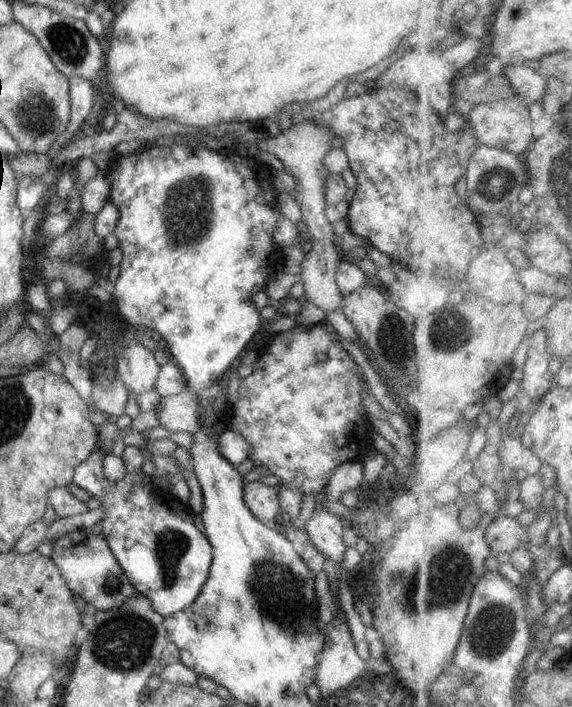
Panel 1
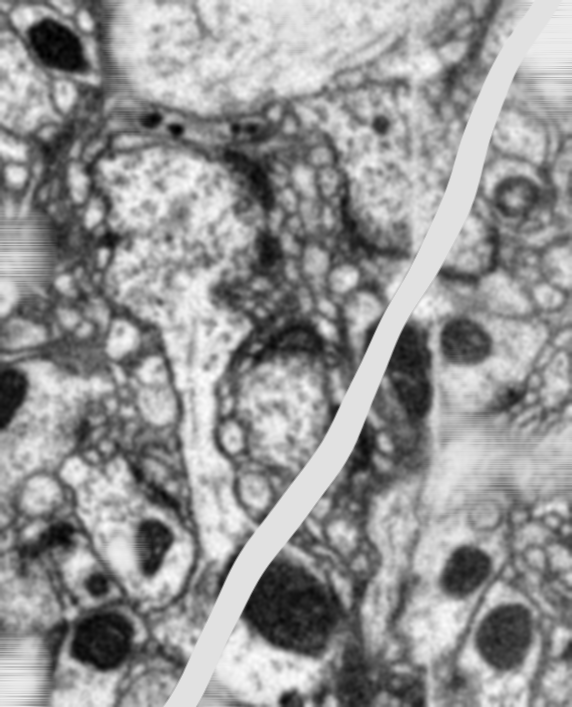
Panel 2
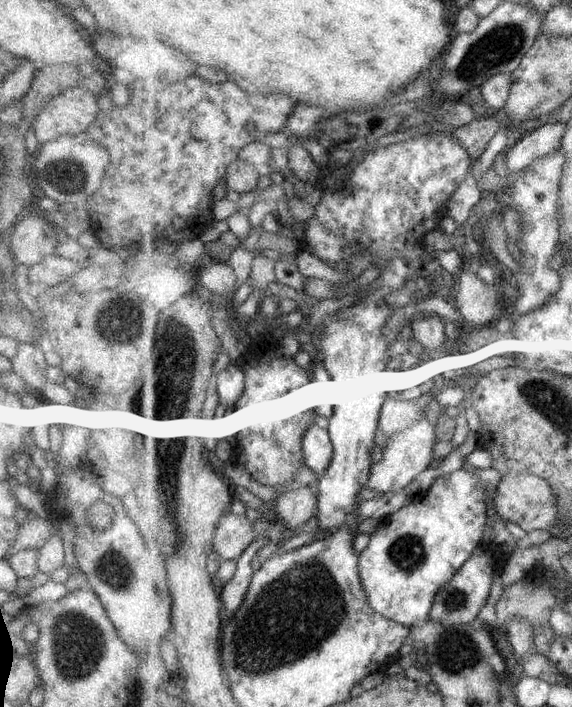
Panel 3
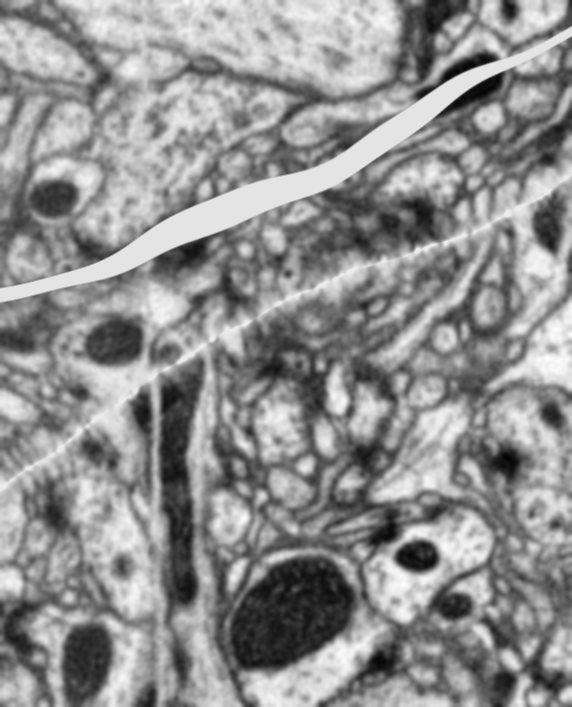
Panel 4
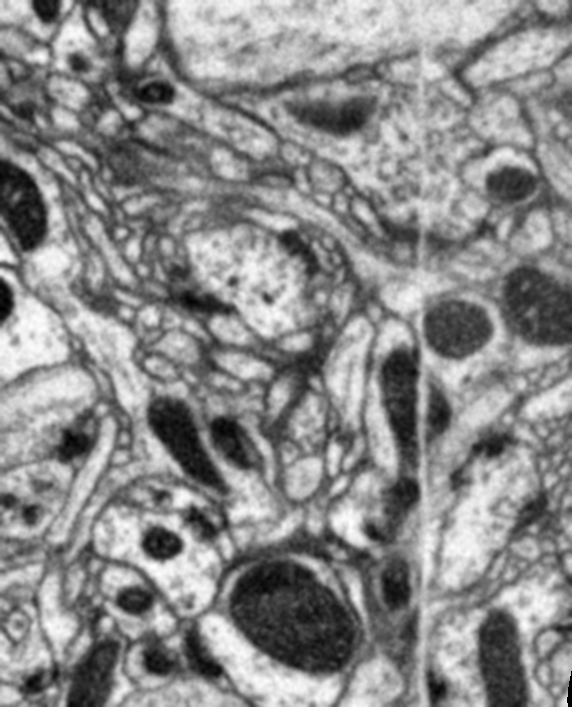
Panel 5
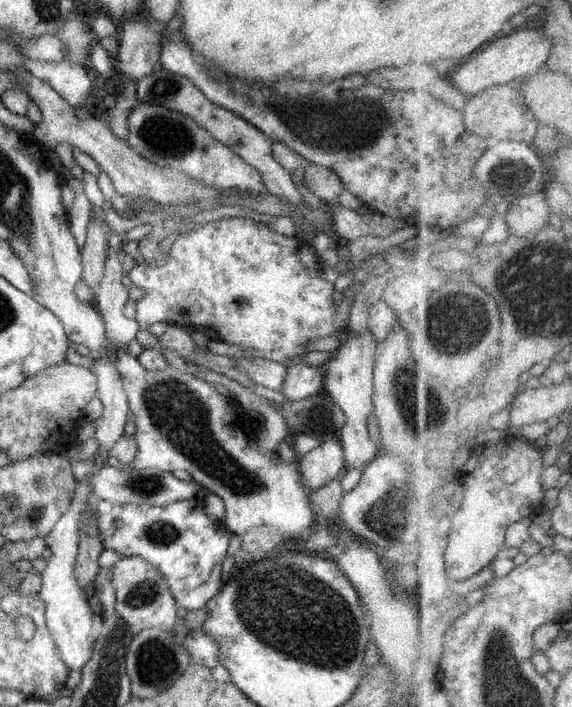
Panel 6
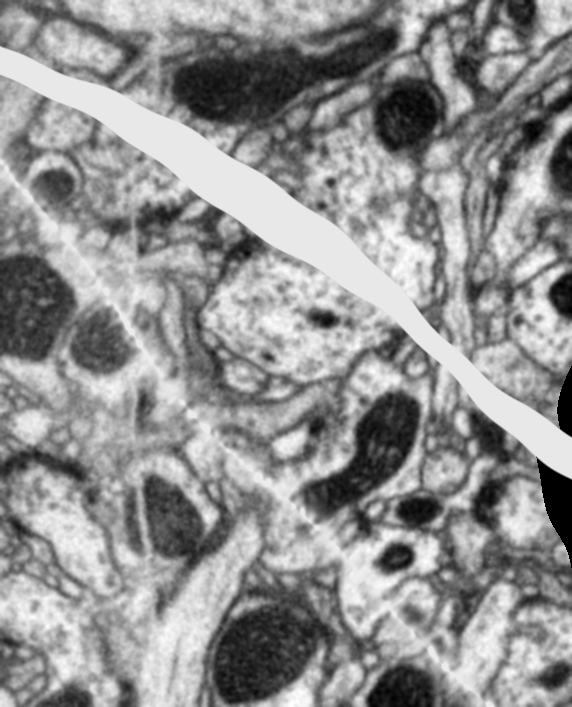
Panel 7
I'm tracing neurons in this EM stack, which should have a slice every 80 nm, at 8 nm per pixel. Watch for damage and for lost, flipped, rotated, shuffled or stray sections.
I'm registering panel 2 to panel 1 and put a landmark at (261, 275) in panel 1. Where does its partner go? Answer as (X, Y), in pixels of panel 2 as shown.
(254, 274)

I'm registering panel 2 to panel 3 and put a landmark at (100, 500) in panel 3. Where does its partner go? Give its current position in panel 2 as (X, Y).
(486, 499)

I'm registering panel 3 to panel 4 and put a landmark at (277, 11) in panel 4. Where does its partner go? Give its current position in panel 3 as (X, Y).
(289, 16)

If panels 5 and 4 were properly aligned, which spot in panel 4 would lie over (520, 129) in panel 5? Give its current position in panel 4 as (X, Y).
(44, 137)

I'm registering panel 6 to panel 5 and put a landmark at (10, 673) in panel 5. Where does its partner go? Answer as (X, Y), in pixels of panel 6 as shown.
(15, 677)

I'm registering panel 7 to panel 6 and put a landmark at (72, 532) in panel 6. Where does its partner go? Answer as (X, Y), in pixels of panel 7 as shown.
(487, 547)

